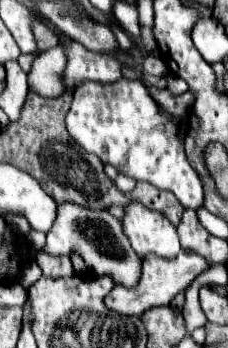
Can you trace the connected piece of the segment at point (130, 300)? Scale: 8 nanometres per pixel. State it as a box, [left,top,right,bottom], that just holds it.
[105,252,209,316]

